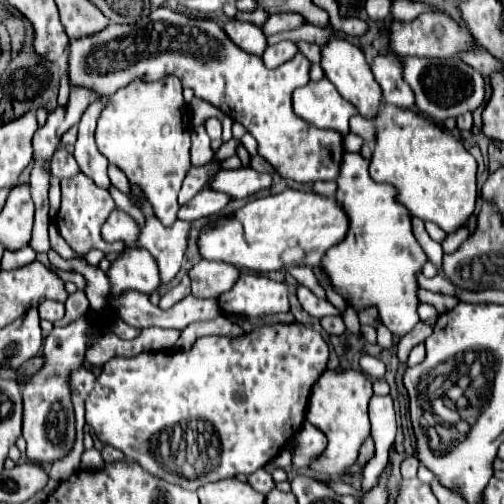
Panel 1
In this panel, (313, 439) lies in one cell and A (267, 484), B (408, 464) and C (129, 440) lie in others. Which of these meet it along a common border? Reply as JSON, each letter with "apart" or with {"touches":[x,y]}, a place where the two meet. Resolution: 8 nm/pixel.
{"A":"apart","B":"apart","C":{"touches":[298,430]}}

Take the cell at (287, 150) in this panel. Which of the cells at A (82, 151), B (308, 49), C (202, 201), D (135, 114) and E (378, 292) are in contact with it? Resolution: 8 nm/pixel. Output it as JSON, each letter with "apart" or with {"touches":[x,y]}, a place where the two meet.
{"A":{"touches":[98,99]},"B":{"touches":[305,57]},"C":"apart","D":{"touches":[146,81]},"E":{"touches":[338,174]}}

